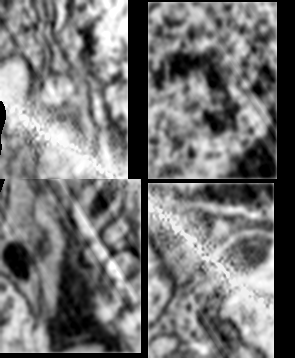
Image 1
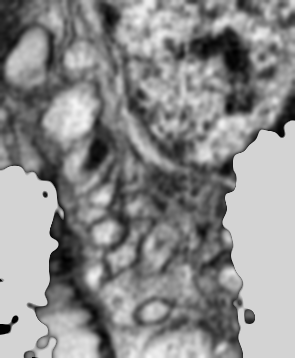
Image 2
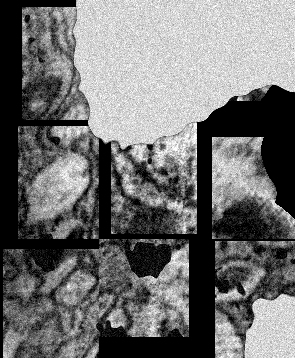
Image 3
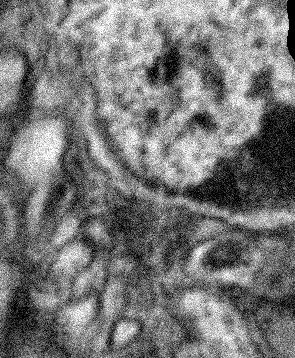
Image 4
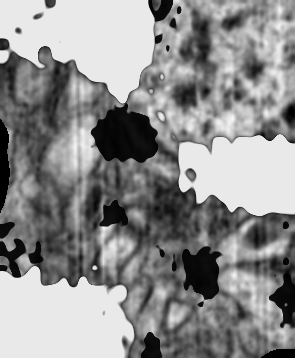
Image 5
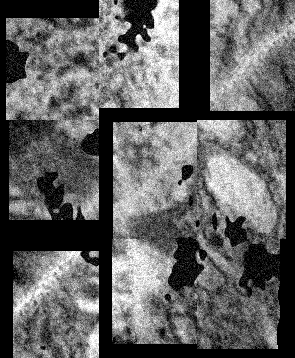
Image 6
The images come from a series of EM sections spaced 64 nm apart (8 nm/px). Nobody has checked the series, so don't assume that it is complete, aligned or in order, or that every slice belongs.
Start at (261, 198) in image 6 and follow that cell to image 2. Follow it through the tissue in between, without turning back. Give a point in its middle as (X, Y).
(74, 111)

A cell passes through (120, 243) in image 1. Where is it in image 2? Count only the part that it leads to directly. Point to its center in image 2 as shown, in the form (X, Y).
(103, 196)

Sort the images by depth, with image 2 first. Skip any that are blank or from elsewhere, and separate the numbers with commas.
2, 1, 4, 5, 3, 6

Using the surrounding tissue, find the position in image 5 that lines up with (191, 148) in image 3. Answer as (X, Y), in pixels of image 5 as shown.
(204, 121)

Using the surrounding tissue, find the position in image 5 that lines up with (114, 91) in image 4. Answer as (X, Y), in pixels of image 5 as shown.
(148, 73)

